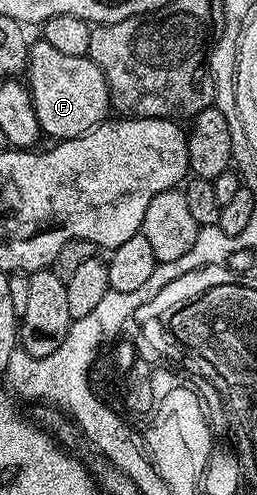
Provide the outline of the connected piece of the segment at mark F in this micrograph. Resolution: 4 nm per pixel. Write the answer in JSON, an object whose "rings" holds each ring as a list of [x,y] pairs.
{"rings":[[[38,39],[31,44],[24,77],[42,132],[47,138],[54,137],[50,139],[55,142],[89,133],[107,120],[111,112],[110,88],[100,67],[96,67],[89,56],[64,55],[55,51],[48,42]]]}

